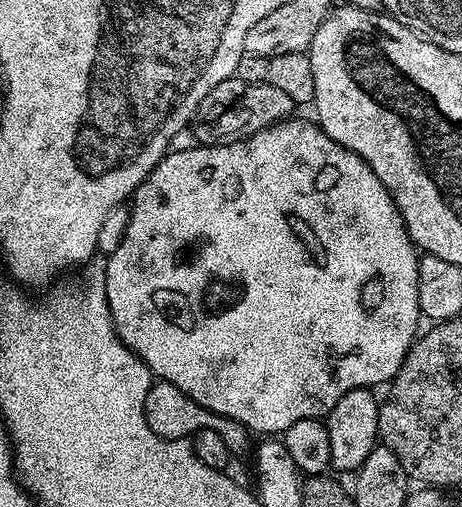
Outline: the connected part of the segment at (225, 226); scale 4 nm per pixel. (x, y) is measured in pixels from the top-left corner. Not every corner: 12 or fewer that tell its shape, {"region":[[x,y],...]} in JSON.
{"region":[[316,122],[169,151],[117,336],[261,437],[399,373],[419,251]]}

